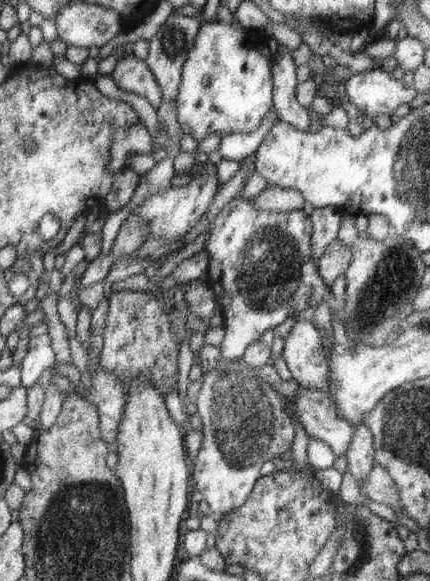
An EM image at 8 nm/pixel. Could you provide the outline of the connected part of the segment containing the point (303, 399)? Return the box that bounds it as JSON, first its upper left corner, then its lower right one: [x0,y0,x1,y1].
[290,387,357,457]

